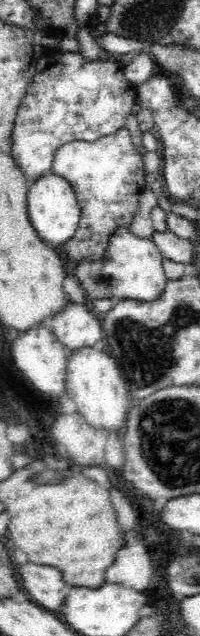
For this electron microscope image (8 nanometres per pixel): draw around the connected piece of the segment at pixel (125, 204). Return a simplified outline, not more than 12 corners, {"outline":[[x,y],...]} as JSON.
{"outline":[[124,127],[62,144],[50,172],[81,207],[64,243],[76,263],[102,259],[129,229],[146,189]]}

